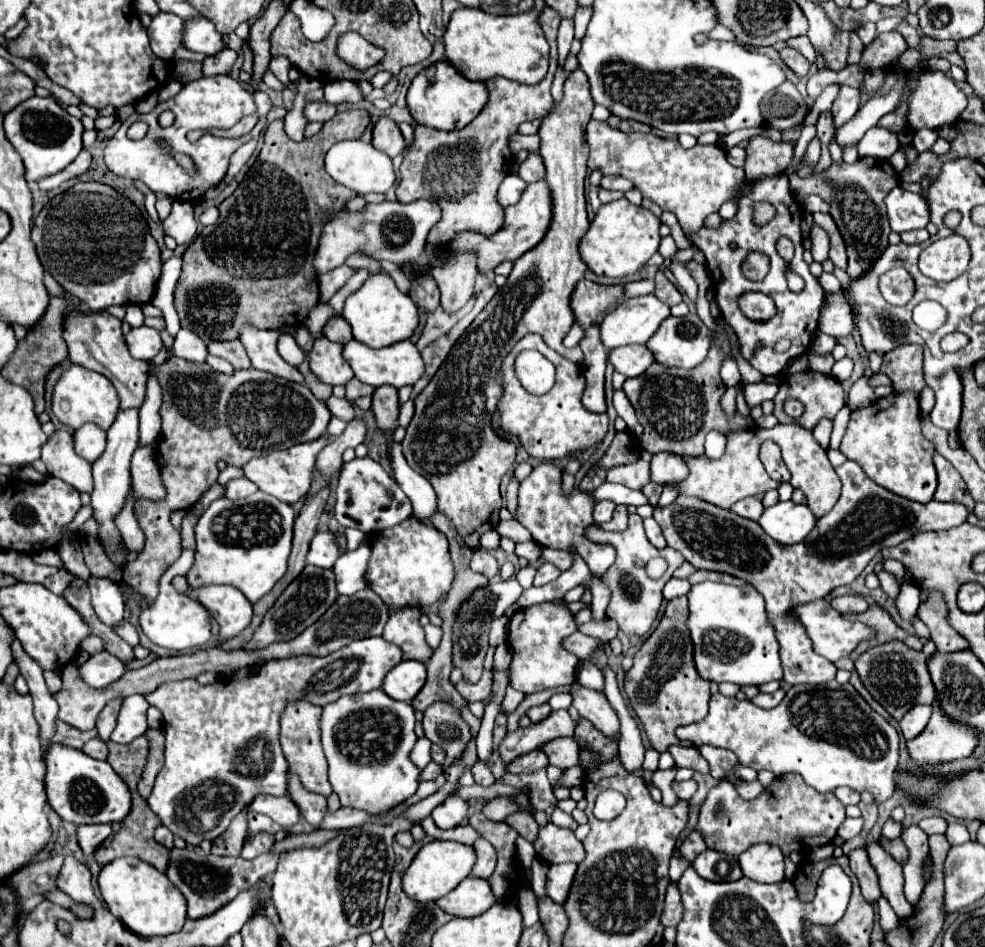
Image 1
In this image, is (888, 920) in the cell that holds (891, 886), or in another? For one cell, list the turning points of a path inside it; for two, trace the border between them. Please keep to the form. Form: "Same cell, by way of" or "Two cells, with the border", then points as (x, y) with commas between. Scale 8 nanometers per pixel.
Two cells, with the border (881, 895), (887, 898), (887, 901), (890, 903), (890, 906), (893, 908), (893, 911), (898, 915), (899, 920)

